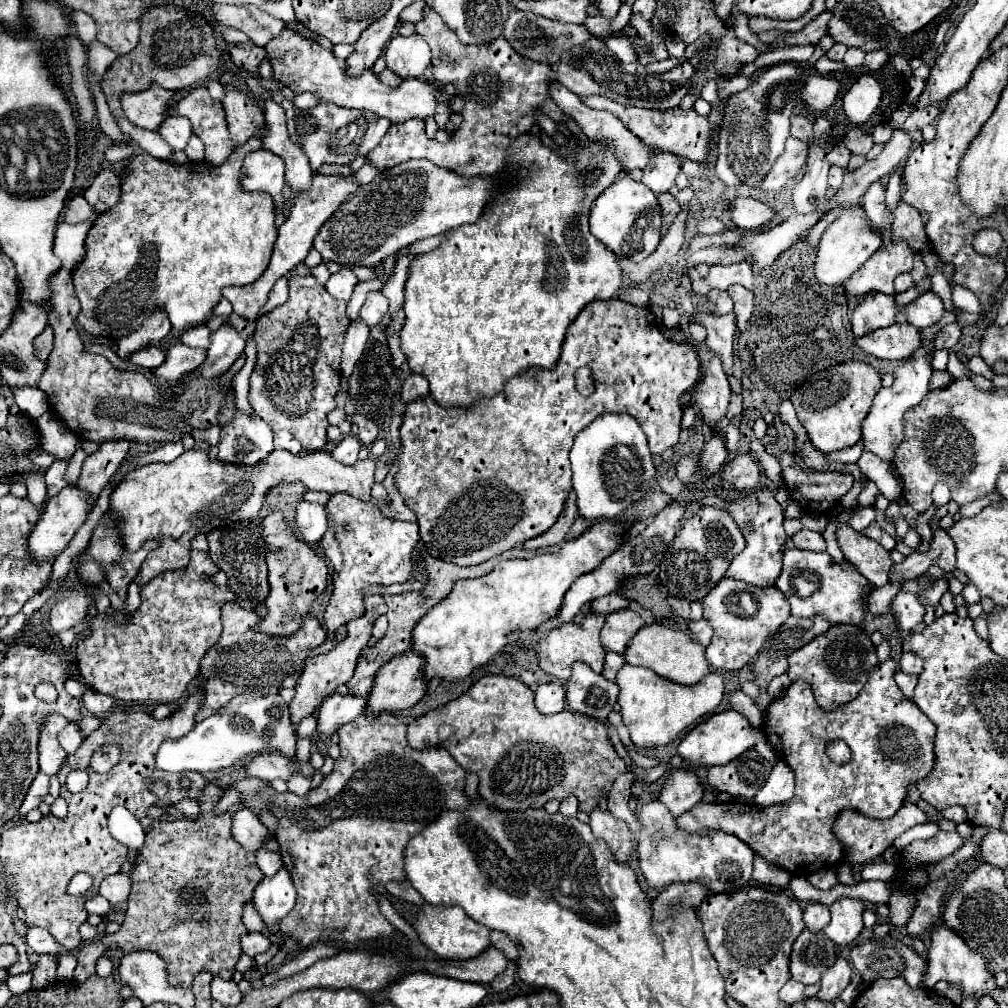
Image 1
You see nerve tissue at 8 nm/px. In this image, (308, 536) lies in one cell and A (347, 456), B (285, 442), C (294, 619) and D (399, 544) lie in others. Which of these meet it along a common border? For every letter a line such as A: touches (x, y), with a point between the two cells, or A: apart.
A: apart
B: apart
C: touches (300, 539)
D: touches (326, 525)

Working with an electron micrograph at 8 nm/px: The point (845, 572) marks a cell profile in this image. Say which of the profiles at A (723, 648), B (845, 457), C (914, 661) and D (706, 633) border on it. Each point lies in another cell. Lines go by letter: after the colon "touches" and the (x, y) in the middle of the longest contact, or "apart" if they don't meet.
A: touches (785, 598)
B: apart
C: apart
D: apart

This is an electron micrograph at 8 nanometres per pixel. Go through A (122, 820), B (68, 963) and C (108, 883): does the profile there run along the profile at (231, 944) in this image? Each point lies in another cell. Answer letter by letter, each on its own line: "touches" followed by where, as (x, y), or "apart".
A: touches (143, 842)
B: touches (75, 967)
C: touches (130, 887)

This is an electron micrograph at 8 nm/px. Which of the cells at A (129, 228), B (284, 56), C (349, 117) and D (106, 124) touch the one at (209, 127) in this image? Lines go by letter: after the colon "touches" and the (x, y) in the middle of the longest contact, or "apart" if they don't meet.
A: touches (220, 163)
B: apart
C: apart
D: apart

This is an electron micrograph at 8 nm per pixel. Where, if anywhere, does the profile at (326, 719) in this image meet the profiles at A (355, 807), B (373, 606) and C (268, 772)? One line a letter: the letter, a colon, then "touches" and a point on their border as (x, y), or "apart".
A: touches (349, 722)
B: touches (323, 700)
C: apart

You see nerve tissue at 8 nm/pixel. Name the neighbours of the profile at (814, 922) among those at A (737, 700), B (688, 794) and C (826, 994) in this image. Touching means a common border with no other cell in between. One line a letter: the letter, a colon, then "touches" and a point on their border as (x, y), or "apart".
A: apart
B: apart
C: apart

